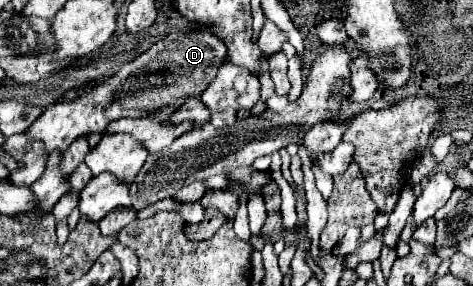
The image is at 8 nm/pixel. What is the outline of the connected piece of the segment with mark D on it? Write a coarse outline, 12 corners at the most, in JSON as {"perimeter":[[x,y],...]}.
{"perimeter":[[207,30],[169,32],[103,86],[47,106],[47,152],[145,108],[179,108],[219,68]]}

